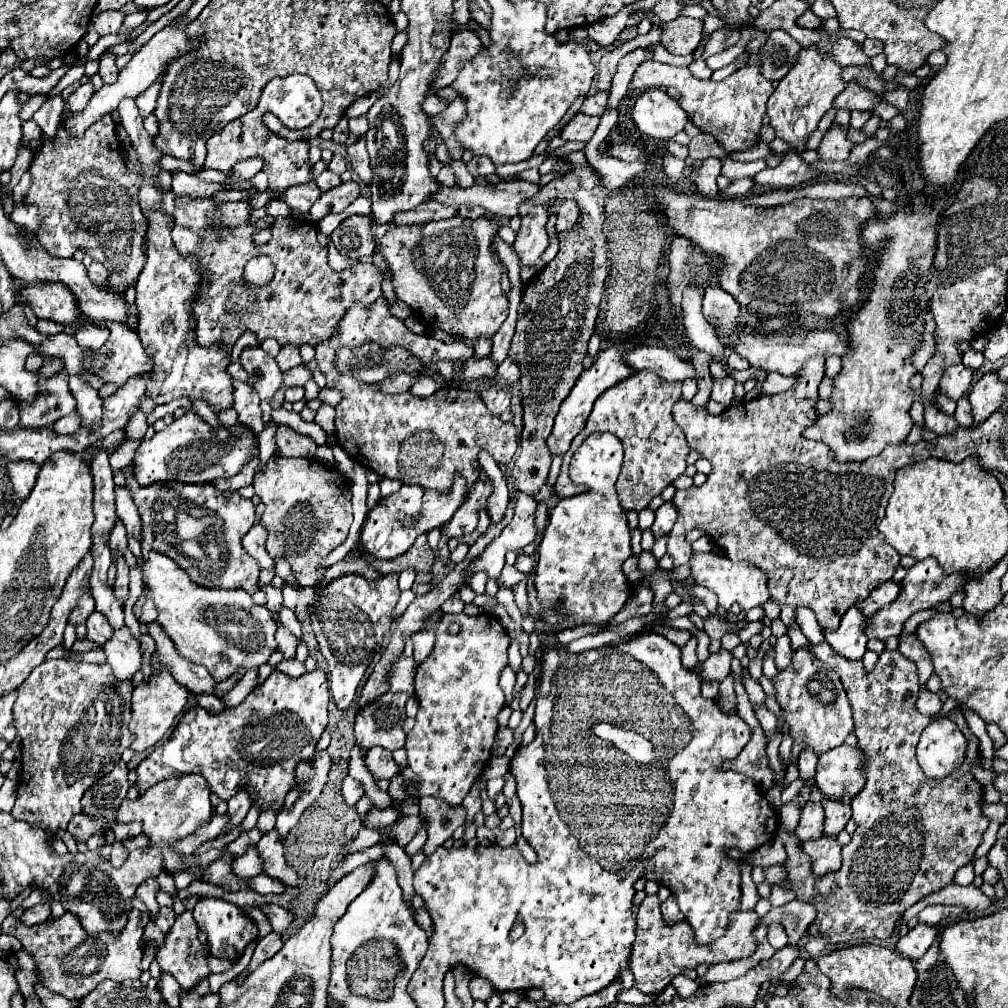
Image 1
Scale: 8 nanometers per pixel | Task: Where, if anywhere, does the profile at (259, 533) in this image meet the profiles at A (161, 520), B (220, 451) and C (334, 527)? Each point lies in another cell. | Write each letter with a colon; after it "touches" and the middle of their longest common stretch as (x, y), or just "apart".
A: touches (247, 551)
B: apart
C: touches (265, 541)

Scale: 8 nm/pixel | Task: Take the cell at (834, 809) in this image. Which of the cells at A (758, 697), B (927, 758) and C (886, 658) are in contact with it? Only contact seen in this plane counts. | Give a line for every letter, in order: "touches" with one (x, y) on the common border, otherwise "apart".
A: apart
B: apart
C: touches (851, 809)

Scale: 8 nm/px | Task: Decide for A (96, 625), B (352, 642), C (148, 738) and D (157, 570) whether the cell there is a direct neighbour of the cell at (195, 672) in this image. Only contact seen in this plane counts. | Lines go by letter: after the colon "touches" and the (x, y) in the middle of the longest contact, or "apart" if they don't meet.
A: apart
B: apart
C: touches (171, 673)
D: touches (184, 656)

